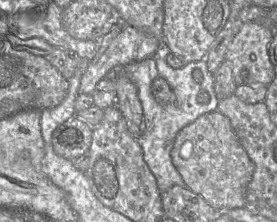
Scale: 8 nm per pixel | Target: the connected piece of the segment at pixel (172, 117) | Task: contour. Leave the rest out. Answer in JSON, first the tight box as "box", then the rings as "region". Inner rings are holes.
{"box":[112,53,220,194],"region":[[[160,53],[154,58],[149,58],[143,61],[130,63],[122,69],[119,69],[112,75],[114,76],[114,81],[115,76],[121,74],[126,75],[137,87],[138,97],[141,102],[143,111],[142,130],[141,134],[138,136],[138,141],[142,147],[143,158],[151,172],[154,174],[161,194],[162,192],[168,190],[174,185],[185,185],[182,176],[172,163],[171,150],[178,132],[183,127],[194,122],[201,115],[217,110],[217,106],[220,99],[217,97],[214,90],[214,74],[212,74],[208,70],[205,60],[189,62],[181,69],[174,69],[168,65],[163,56],[163,53]],[[158,76],[164,78],[173,90],[175,94],[175,101],[173,103],[160,105],[153,98],[151,93],[151,84],[153,80]]]}

